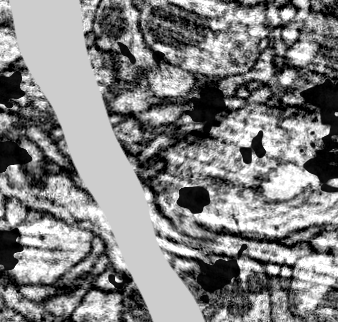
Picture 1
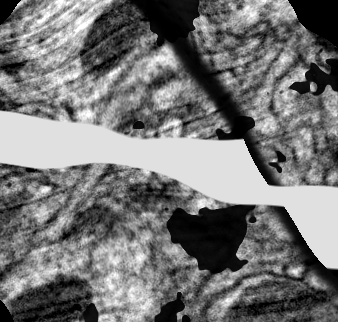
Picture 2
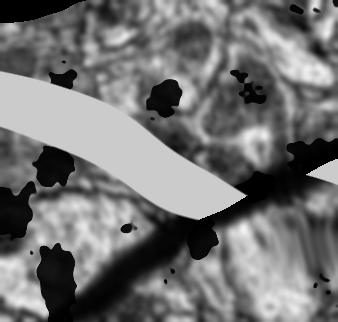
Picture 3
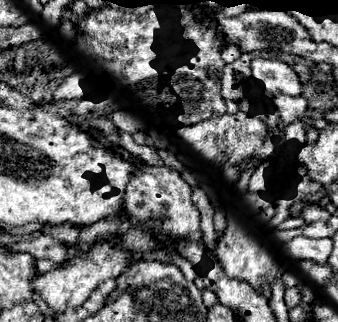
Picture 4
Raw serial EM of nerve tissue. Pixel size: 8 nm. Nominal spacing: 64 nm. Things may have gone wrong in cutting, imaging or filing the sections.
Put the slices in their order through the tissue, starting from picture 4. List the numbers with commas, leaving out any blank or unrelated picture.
4, 2, 1, 3

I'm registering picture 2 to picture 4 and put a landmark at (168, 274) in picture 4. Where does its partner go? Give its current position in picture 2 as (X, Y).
(246, 288)

